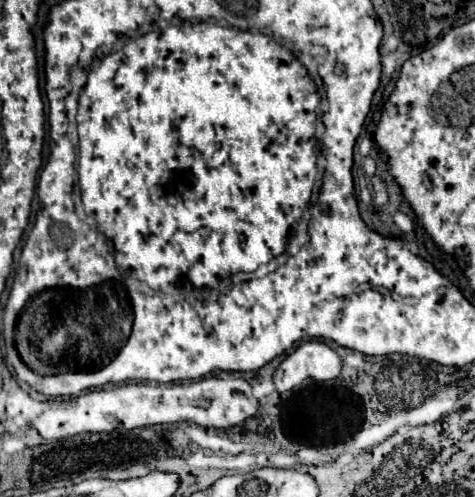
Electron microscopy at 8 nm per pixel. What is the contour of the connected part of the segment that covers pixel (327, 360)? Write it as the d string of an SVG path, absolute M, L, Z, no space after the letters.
M309 340L301 344L295 352L285 356L273 374L277 392L285 392L301 384L305 378L313 380L333 380L341 372L341 358L325 344Z

